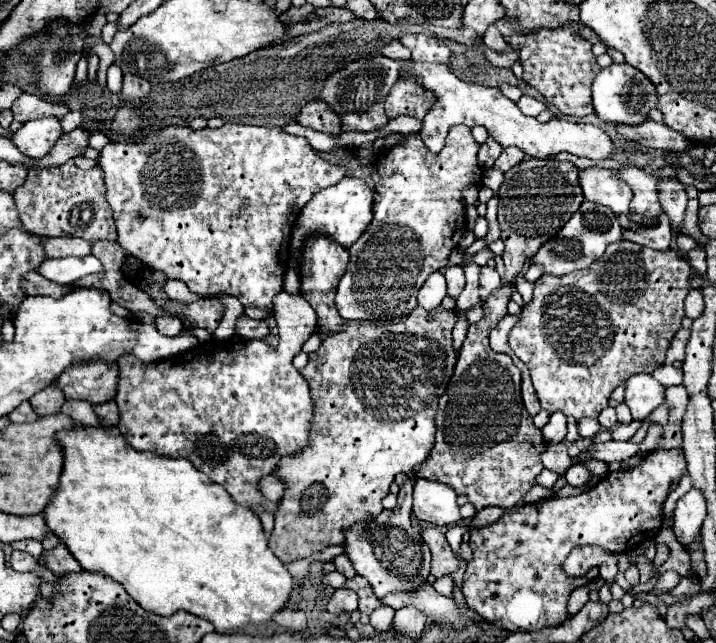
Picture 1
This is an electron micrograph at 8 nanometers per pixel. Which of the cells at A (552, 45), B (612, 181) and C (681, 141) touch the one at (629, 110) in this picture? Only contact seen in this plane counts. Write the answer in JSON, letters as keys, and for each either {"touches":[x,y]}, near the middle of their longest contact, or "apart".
{"A":{"touches":[590,91]},"B":"apart","C":{"touches":[633,125]}}

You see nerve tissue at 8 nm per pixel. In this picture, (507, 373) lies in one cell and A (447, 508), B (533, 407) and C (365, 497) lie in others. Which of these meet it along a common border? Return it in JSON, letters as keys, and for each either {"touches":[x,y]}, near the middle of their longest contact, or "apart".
{"A":{"touches":[439,481]},"B":{"touches":[520,389]},"C":{"touches":[438,407]}}

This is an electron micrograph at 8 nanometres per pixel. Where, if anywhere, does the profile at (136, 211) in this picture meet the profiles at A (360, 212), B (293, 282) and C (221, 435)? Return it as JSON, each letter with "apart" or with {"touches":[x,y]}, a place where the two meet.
{"A":{"touches":[318,191]},"B":{"touches":[283,276]},"C":{"touches":[272,300]}}

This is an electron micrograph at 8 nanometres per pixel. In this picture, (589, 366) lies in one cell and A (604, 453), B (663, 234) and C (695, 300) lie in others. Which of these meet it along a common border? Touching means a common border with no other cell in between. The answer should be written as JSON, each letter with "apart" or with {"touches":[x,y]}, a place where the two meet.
{"A":"apart","B":{"touches":[646,246]},"C":{"touches":[684,301]}}

